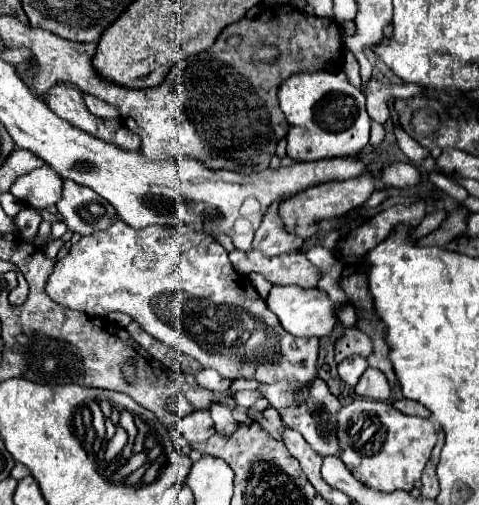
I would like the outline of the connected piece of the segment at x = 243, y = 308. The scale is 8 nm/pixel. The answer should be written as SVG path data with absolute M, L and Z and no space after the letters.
M116 217L110 229L94 237L82 237L70 247L64 259L56 261L54 273L46 283L46 293L58 305L90 317L106 317L112 311L126 313L154 339L194 357L202 367L212 367L228 379L262 377L266 383L294 381L298 383L298 397L306 397L306 383L318 377L318 339L286 333L248 277L232 267L226 249L212 235L158 225L132 229Z

